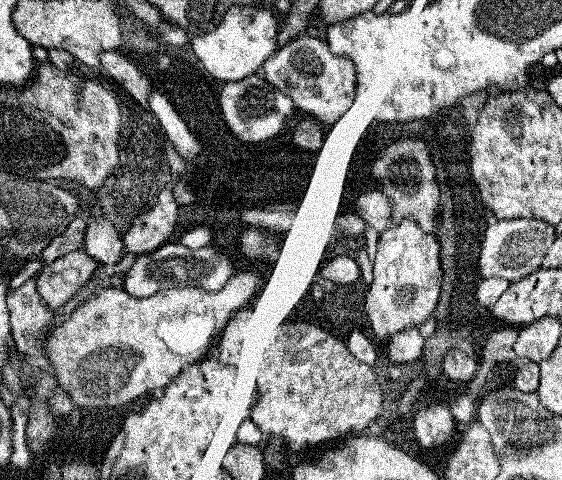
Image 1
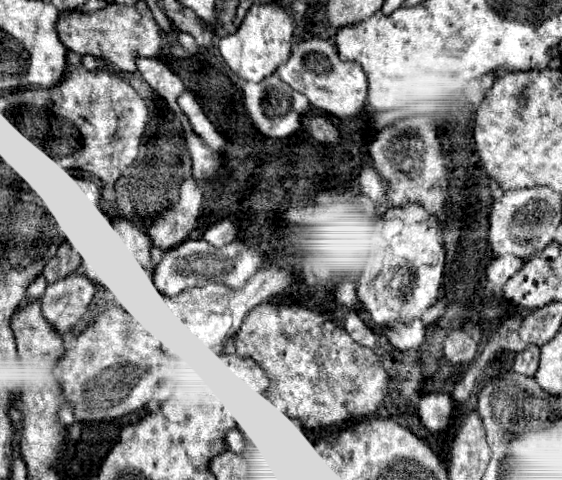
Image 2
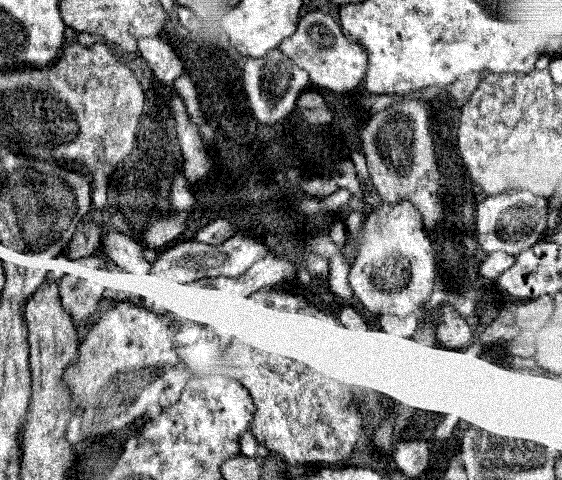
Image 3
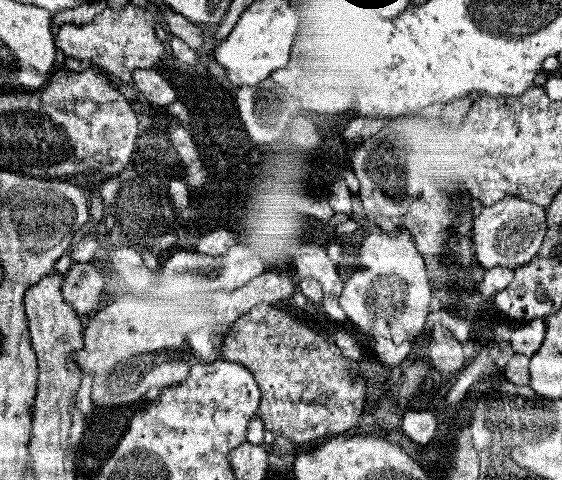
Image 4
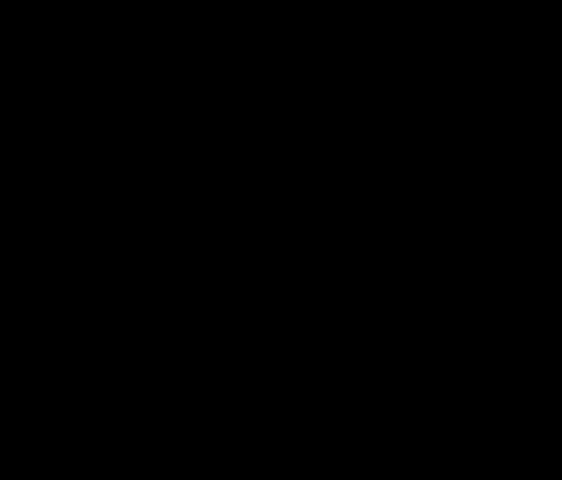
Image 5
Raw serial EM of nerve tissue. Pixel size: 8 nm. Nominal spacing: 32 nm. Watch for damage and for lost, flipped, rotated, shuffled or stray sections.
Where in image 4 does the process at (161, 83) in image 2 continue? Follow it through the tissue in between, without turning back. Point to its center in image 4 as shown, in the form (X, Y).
(162, 94)

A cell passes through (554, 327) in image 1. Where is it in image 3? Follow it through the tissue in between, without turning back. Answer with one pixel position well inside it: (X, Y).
(530, 315)

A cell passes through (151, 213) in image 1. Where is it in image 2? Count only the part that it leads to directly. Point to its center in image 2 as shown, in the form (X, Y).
(173, 226)

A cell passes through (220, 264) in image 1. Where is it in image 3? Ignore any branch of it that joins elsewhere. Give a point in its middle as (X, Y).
(187, 262)

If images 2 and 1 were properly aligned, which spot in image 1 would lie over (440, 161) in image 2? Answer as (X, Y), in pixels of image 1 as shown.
(438, 186)

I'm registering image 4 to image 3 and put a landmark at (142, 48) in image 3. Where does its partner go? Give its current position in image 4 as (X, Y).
(134, 78)

